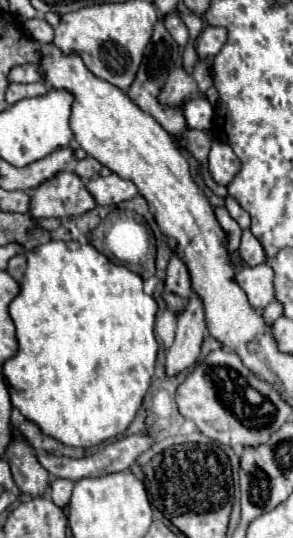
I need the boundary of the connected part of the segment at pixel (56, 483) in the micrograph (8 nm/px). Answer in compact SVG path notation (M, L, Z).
M61 478L53 480L51 482L51 498L53 498L53 502L59 508L67 506L69 498L71 498L71 490L73 490L73 482L71 480L61 480Z

